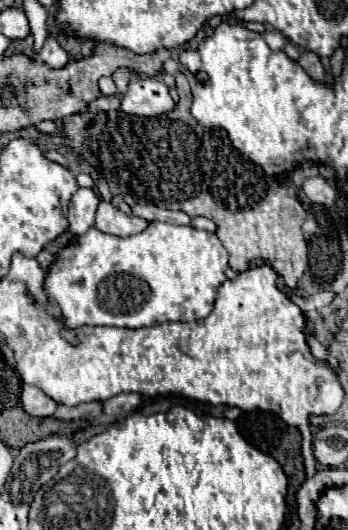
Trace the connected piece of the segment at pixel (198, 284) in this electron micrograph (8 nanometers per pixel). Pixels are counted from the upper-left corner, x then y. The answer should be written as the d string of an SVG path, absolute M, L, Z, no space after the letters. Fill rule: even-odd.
M149 222L143 232L129 238L119 238L89 228L59 250L55 262L47 270L45 290L53 302L59 304L67 326L125 326L143 328L161 322L195 322L211 314L219 286L227 280L227 250L217 234L195 230L189 226L175 226L165 222Z

